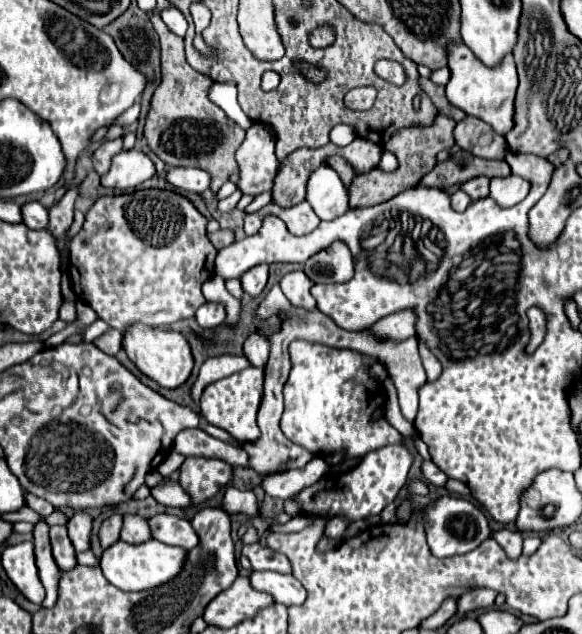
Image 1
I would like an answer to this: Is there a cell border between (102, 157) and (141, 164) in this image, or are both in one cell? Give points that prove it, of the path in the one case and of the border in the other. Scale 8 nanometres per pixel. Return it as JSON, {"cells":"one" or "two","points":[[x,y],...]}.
{"cells":"two","points":[[100,177],[104,176],[110,170],[113,158],[117,154],[119,154],[119,152],[122,151]]}

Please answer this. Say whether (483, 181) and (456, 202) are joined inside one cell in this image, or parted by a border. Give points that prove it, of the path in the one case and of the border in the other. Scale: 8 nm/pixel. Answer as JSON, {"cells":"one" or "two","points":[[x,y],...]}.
{"cells":"two","points":[[460,189],[463,189],[463,192],[466,192],[471,197],[472,201]]}

